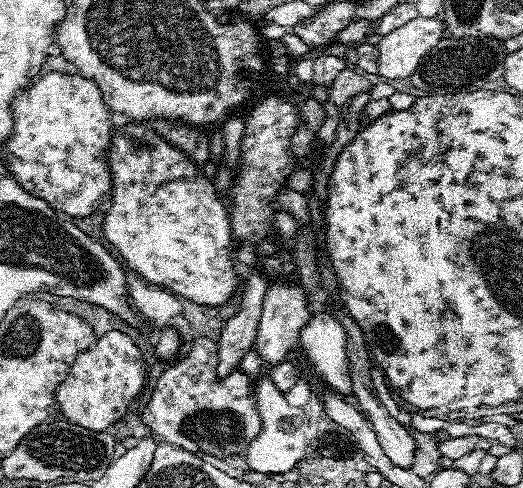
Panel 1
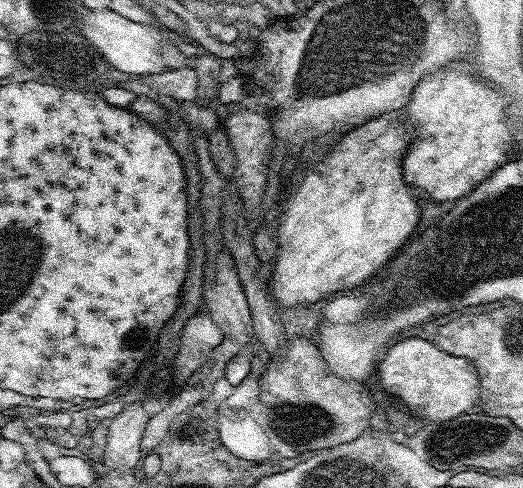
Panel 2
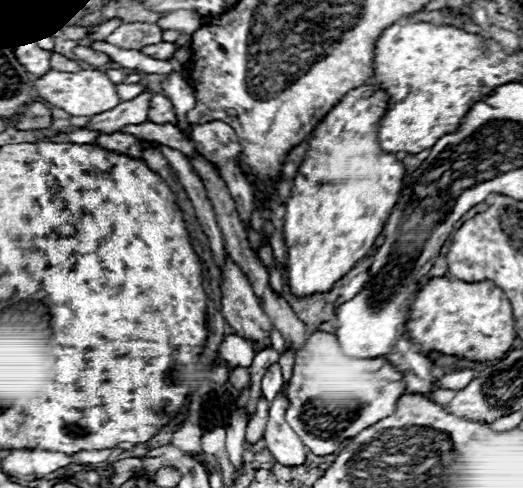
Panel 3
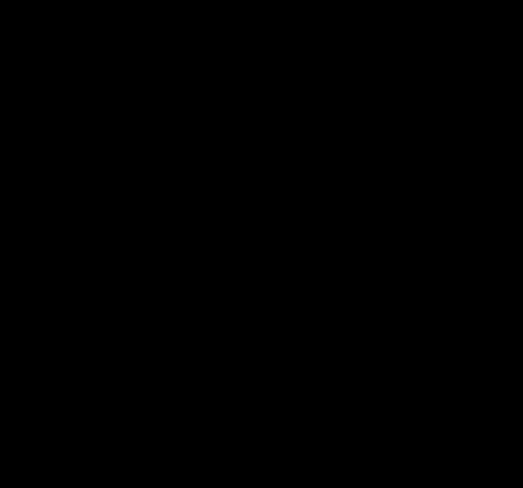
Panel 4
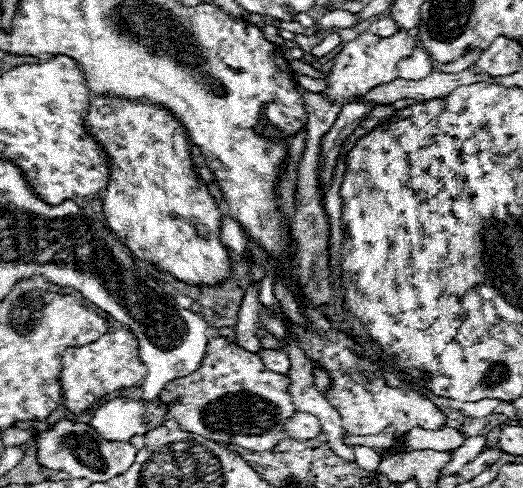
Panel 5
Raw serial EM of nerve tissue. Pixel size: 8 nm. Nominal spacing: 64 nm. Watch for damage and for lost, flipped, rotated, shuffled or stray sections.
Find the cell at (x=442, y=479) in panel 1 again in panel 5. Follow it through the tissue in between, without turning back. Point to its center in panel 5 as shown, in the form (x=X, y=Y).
(x=482, y=463)

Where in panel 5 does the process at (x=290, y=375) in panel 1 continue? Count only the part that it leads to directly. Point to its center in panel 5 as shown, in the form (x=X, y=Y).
(x=278, y=361)

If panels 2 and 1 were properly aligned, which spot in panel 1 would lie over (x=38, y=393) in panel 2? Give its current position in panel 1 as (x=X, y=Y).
(x=482, y=401)

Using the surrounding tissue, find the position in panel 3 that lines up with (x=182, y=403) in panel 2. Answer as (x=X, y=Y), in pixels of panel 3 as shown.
(x=235, y=430)

